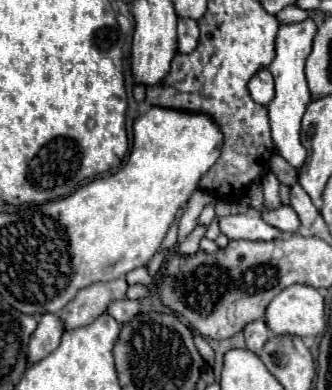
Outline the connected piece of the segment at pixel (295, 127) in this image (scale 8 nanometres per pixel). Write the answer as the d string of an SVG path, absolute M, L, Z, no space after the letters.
M306 18L304 22L294 22L294 24L280 24L276 34L276 58L268 66L276 82L276 96L268 104L272 140L274 140L276 152L284 160L288 160L294 168L300 168L306 160L306 150L300 144L300 120L306 112L306 104L312 100L312 94L304 78L304 62L308 58L308 52L312 50L314 34L316 34L316 22L312 18Z

